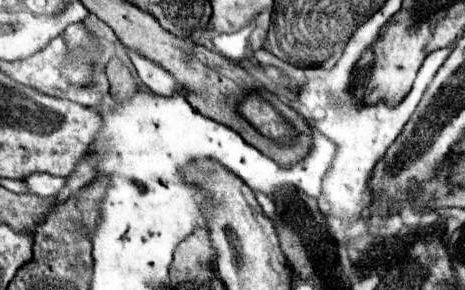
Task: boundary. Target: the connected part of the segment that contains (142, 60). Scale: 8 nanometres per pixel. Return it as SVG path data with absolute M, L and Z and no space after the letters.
M125 48L131 64L137 70L137 76L141 78L141 82L155 94L173 94L173 90L181 90L183 84L179 80L175 80L169 72L165 72L161 66L157 66L157 62L153 64L153 60L147 60L145 56L141 56L137 50L133 48Z

